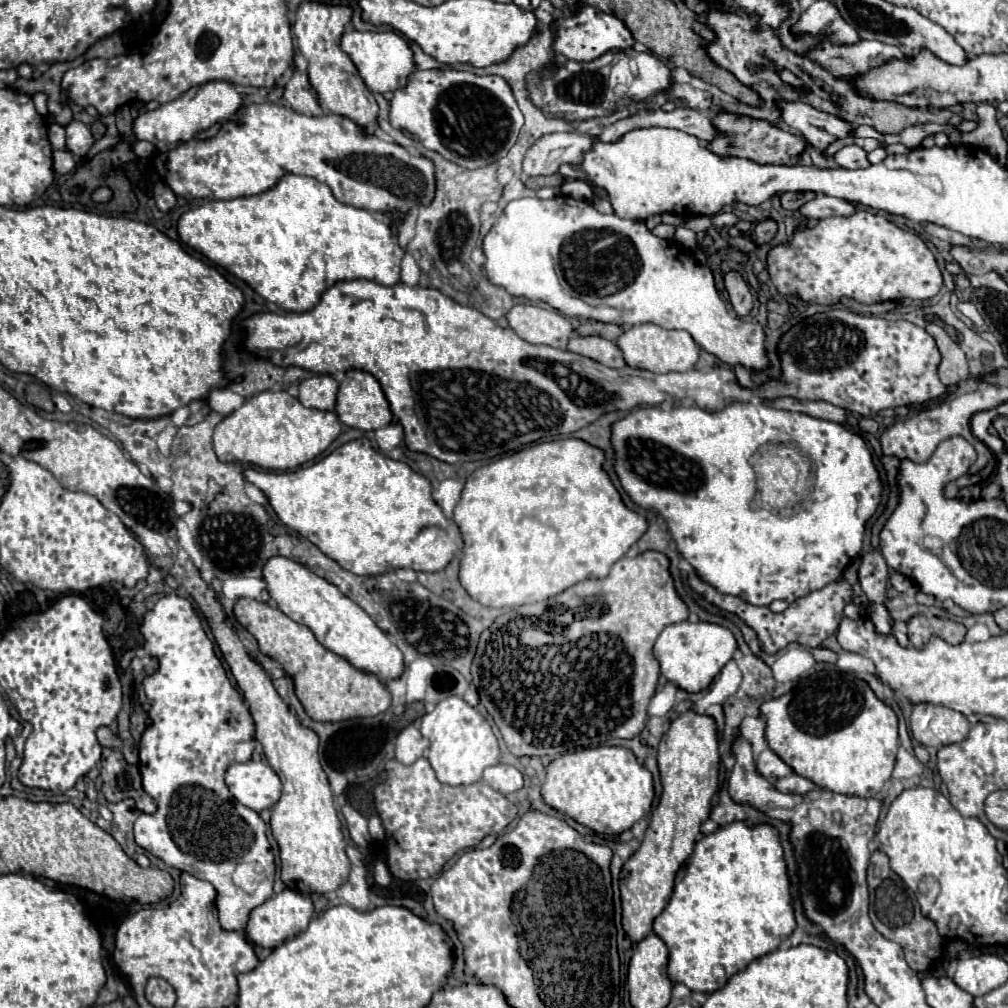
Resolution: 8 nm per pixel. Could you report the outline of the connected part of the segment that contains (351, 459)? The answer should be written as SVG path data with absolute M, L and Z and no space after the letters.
M366 437L344 443L310 467L284 473L244 469L244 479L262 489L274 513L286 527L298 531L342 569L356 575L382 575L398 567L432 573L444 569L452 561L454 553L462 549L460 531L452 519L444 517L442 509L432 499L430 481L424 475L410 471L406 463L388 459L374 451Z

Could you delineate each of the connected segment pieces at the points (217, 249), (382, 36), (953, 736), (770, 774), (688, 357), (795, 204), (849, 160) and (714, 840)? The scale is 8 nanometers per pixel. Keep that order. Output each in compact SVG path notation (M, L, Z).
M294 173L284 175L264 193L230 201L208 201L186 211L178 219L178 235L182 243L204 253L212 263L246 281L258 295L286 311L312 309L320 301L320 295L338 281L368 279L380 285L396 285L400 281L400 261L404 255L388 223L378 221L366 209L336 201L330 187L318 179Z
M348 29L342 39L340 47L344 53L350 55L352 63L356 65L360 77L364 79L366 87L376 93L386 93L386 91L396 91L406 85L408 75L414 71L414 59L412 51L402 35L396 31L356 31Z
M920 703L912 711L910 731L918 743L942 747L962 741L970 731L970 723L962 713L948 707Z
M764 749L764 751L758 755L758 759L756 759L756 771L758 771L764 779L768 779L768 781L776 781L778 777L788 777L788 775L794 773L794 771L792 771L774 751L770 751L770 749Z
M646 323L646 325L634 325L626 329L618 339L616 345L624 353L624 361L628 367L634 369L646 369L652 373L670 373L670 371L690 371L696 361L700 347L694 343L692 335L686 331L668 331L658 325Z
M798 191L798 193L782 193L780 199L782 199L782 207L784 209L792 209L796 211L798 207L802 207L806 201L810 201L814 197L812 191Z
M846 145L846 147L842 147L834 155L834 159L844 169L864 169L864 167L870 167L868 153L862 147L858 147L858 145Z
M742 821L730 823L704 835L694 853L680 869L674 893L670 895L664 911L654 919L654 933L668 947L668 977L672 983L684 983L690 991L712 993L750 961L774 951L782 939L794 931L794 909L790 905L790 883L782 857L778 831L772 825L750 827Z

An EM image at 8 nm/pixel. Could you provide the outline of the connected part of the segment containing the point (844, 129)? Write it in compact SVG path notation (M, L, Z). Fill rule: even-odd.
M776 101L776 105L780 107L782 121L788 125L788 129L792 133L804 135L810 145L814 145L822 151L836 139L850 137L850 133L852 133L852 125L848 121L842 121L836 115L818 111L808 103Z

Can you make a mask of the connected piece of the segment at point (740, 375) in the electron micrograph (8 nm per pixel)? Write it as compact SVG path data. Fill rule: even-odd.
M736 365L734 367L734 373L736 373L736 381L740 387L746 387L746 389L756 389L756 383L752 381L750 377L750 371L746 371L742 365Z

